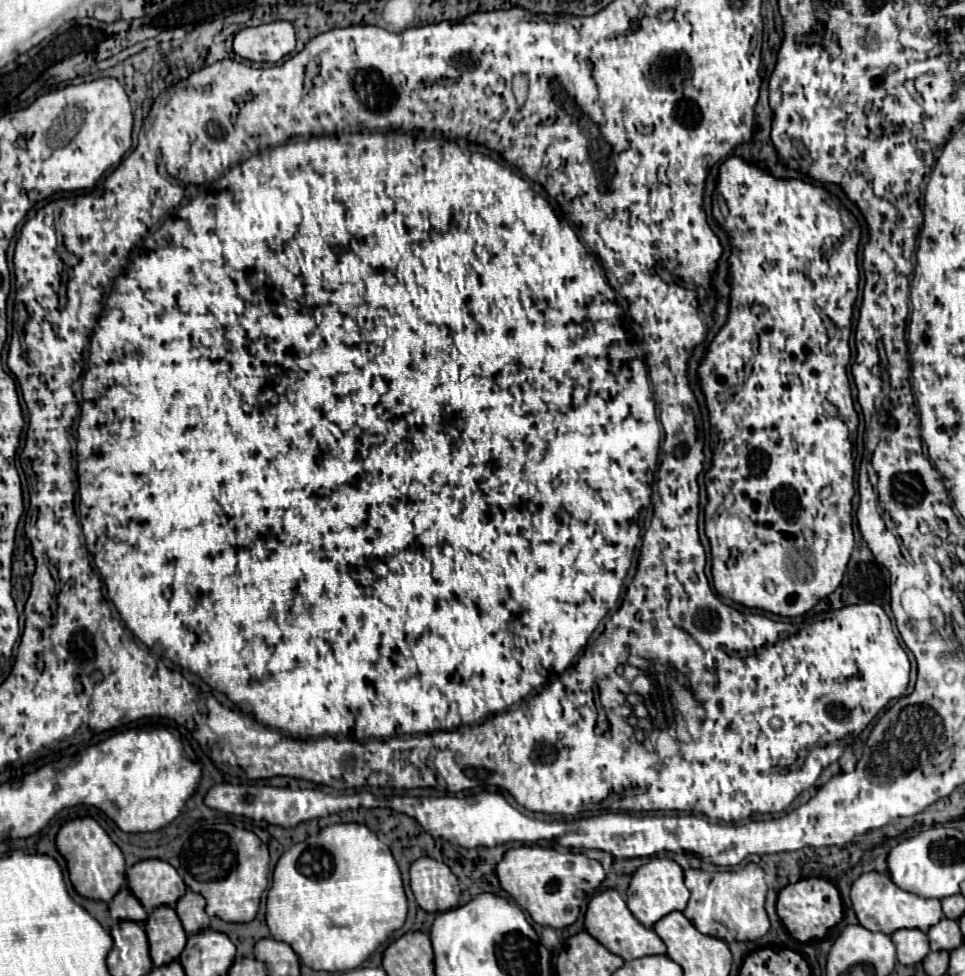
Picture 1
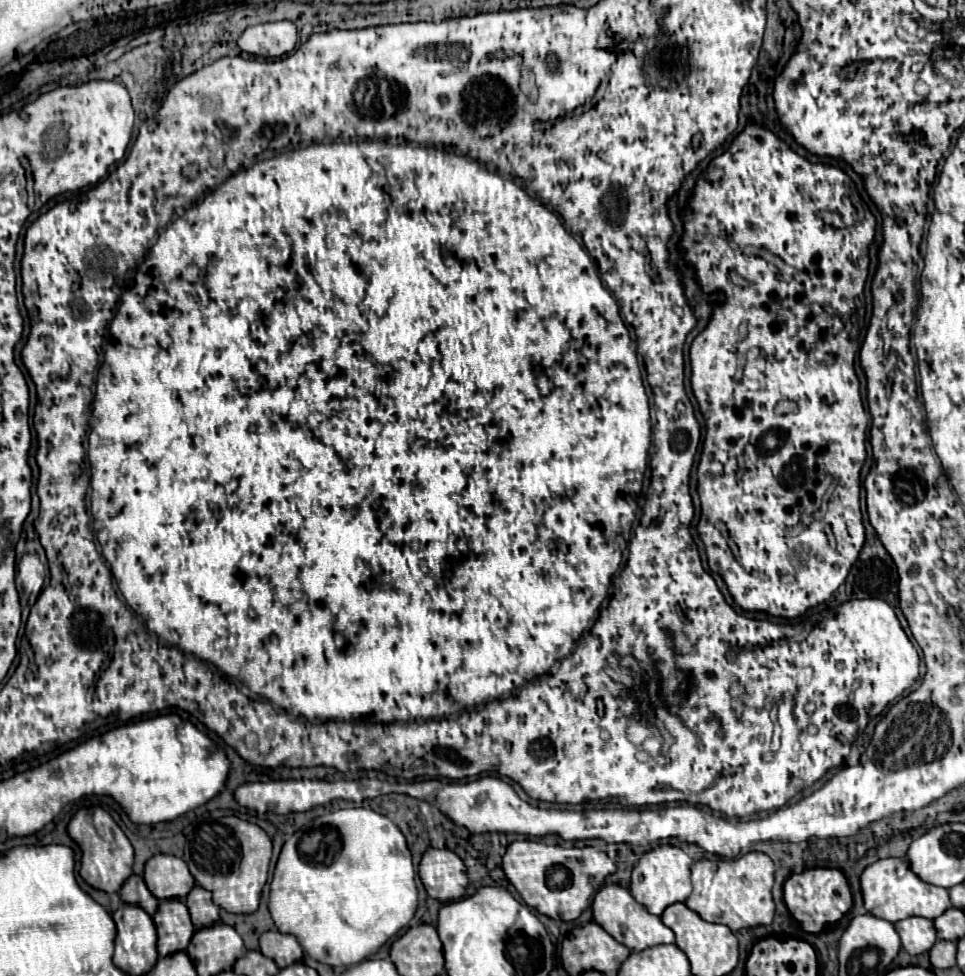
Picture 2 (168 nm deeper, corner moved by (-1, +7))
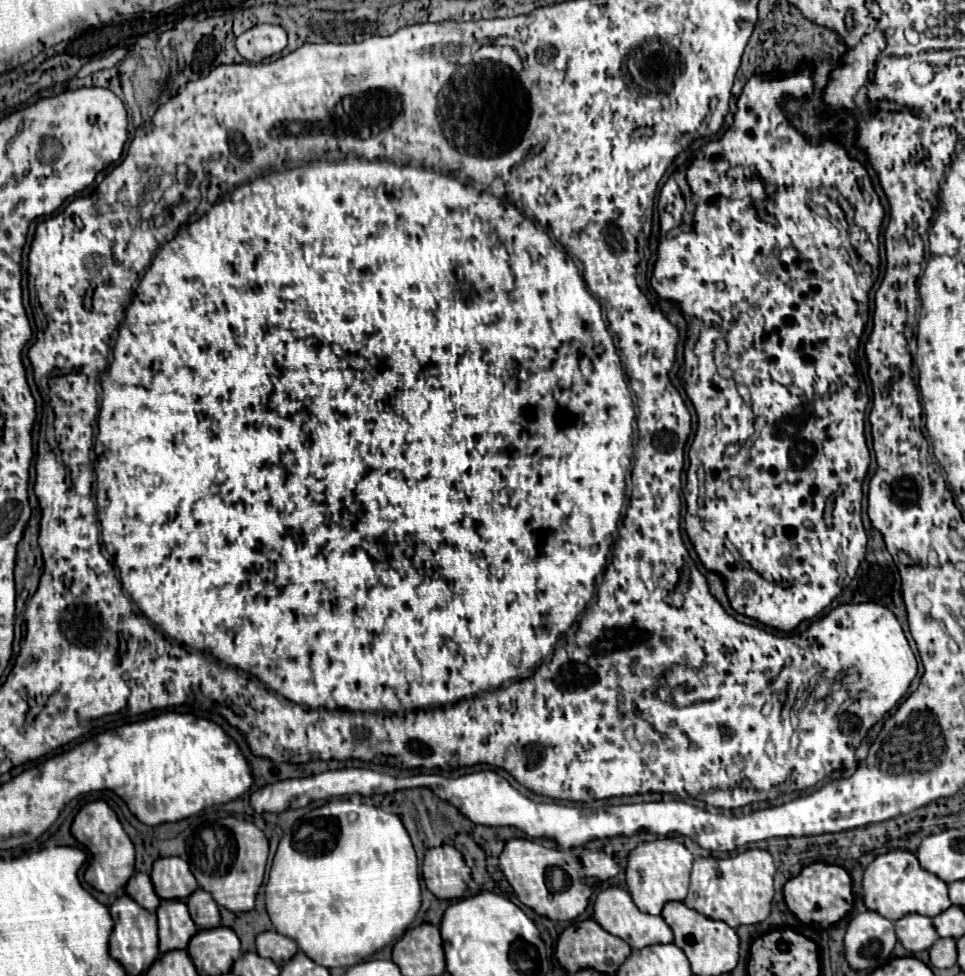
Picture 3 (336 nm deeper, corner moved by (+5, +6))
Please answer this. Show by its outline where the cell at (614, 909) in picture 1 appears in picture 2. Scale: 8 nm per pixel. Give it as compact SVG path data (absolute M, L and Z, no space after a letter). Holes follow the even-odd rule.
M612 883L602 887L592 903L592 911L594 911L594 921L610 935L614 935L614 939L618 939L622 945L630 947L632 951L642 951L654 945L662 945L662 943L674 943L674 933L670 927L662 925L662 919L656 915L650 915L632 895L628 889Z

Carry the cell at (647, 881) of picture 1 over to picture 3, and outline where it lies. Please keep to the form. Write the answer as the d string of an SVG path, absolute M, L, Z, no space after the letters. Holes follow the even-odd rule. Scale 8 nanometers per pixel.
M670 838L654 840L640 844L630 852L626 866L626 886L640 912L660 914L666 902L672 900L682 902L686 898L690 870L692 870L692 854L684 848L684 844Z

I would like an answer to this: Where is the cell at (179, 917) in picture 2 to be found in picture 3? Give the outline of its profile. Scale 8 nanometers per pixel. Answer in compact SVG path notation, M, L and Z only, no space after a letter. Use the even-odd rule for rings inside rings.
M162 900L158 910L158 938L160 952L170 952L186 948L188 940L196 934L196 926L188 914L188 908L182 900Z

